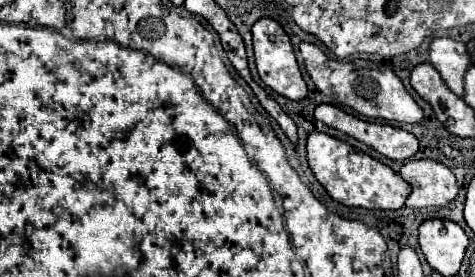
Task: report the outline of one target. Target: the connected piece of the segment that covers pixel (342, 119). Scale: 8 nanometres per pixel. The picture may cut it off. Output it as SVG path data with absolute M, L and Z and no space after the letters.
M319 105L315 109L315 119L355 137L357 141L373 147L389 159L403 161L413 157L419 149L419 141L413 133L387 123L371 123L357 119L335 105Z

